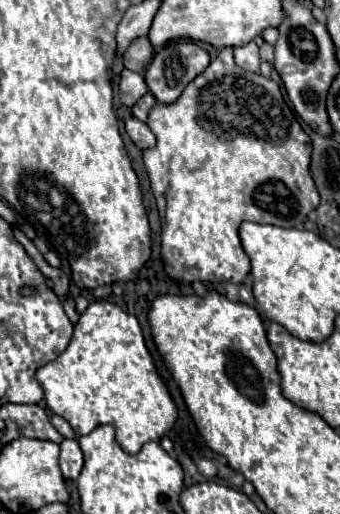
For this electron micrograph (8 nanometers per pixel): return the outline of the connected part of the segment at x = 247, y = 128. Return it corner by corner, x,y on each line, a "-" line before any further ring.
223,48
223,52
209,64
209,68
205,72
201,72
193,82
187,84
183,94
173,104
155,104
149,112
147,126
153,130
157,144
143,152
143,162
145,162
147,174
151,180
151,190
153,190
153,196
157,198
157,208
161,214
161,230
163,230
161,232
161,256
163,256
165,272
173,280
181,280
187,284
195,282
195,280
201,280
201,282
229,280
229,282
241,284
245,280
245,276
249,274
251,264
239,242
239,234
237,234
239,224
249,220
249,222
259,222
259,224
275,224
275,226
283,226
283,228
303,228
303,220
307,218
307,214
319,206
319,192
309,174
309,160
311,160
311,148
313,148
309,136
305,134
305,130
297,122
295,114
285,104
279,86
271,78
263,78
261,74
241,70
233,62
233,48

